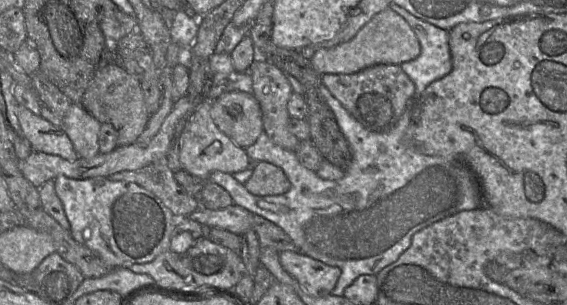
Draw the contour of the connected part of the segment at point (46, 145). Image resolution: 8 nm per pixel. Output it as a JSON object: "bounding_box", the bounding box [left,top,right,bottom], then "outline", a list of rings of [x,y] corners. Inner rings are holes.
{"bounding_box":[16,104,78,162],"outline":[[[20,104],[17,105],[16,114],[21,130],[33,151],[56,155],[69,162],[78,159],[78,155],[62,126],[54,126]]]}

